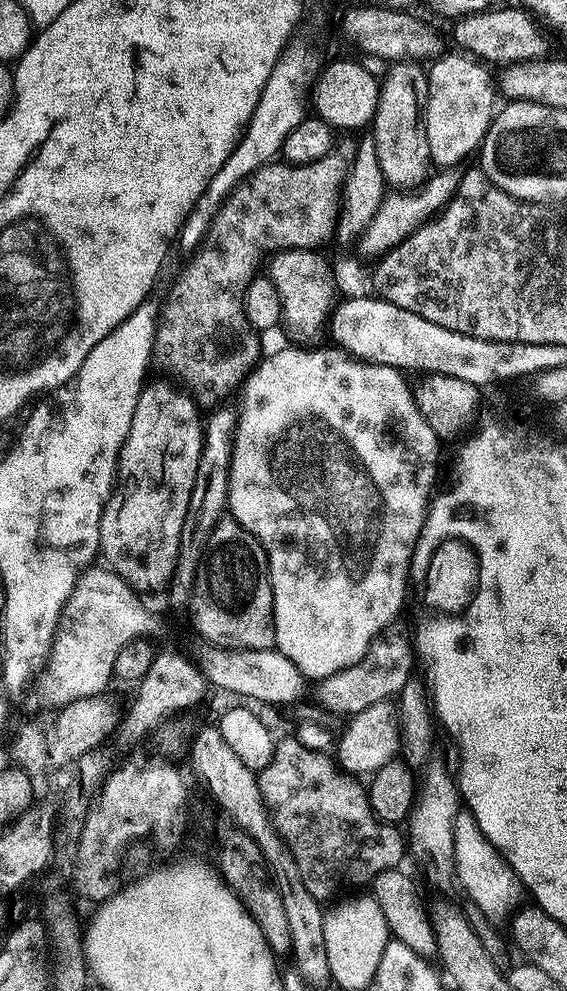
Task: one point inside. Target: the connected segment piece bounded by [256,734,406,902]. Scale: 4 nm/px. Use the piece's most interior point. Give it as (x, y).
(324, 816)

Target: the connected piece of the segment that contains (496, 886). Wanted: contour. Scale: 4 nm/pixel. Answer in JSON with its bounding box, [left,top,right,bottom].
[454,810,518,918]

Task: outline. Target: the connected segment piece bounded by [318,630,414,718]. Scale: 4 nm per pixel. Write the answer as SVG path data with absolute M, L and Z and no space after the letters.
M388 630L372 641L370 650L366 650L366 654L358 662L354 662L354 666L327 676L319 681L318 688L330 711L341 712L344 718L351 718L370 706L391 701L401 693L413 679L412 660L414 664L414 650L409 637L407 640L406 637L399 636L396 630Z

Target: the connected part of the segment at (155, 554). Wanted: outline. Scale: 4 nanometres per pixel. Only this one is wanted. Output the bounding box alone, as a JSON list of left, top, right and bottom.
[100,380,204,594]

